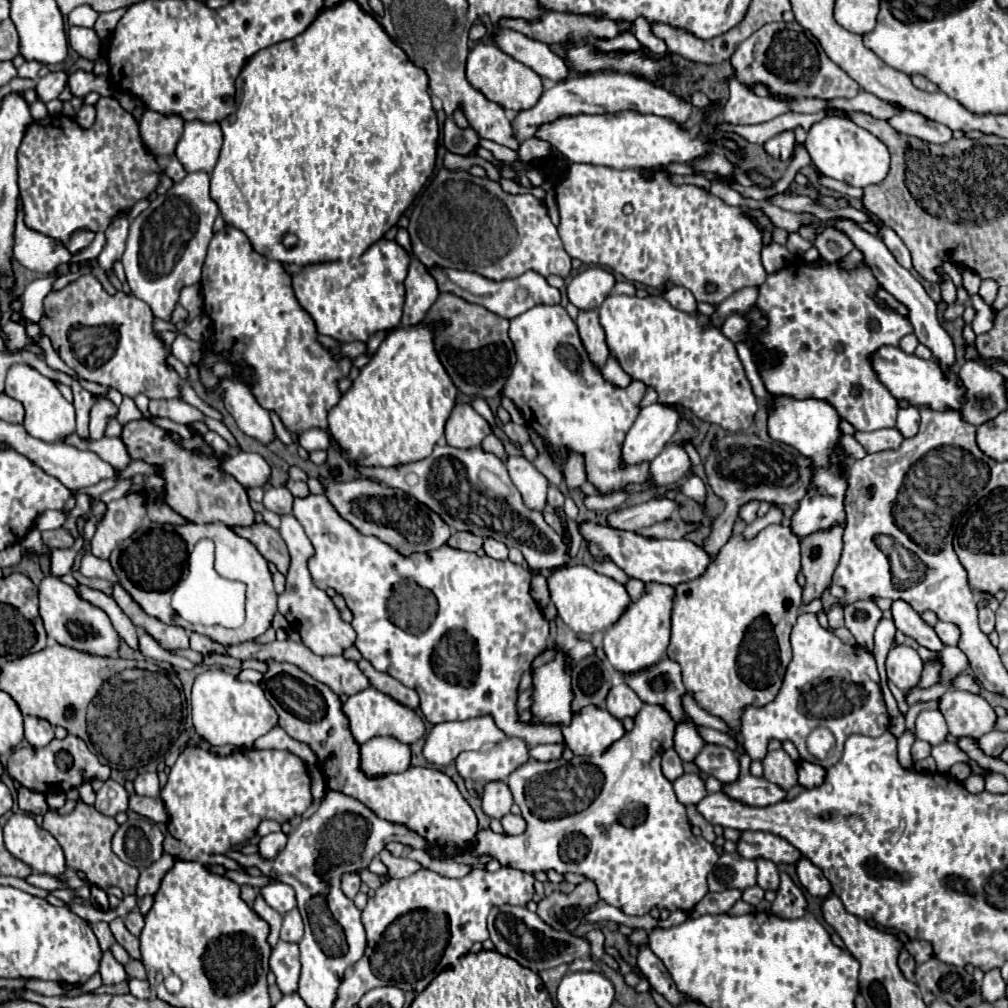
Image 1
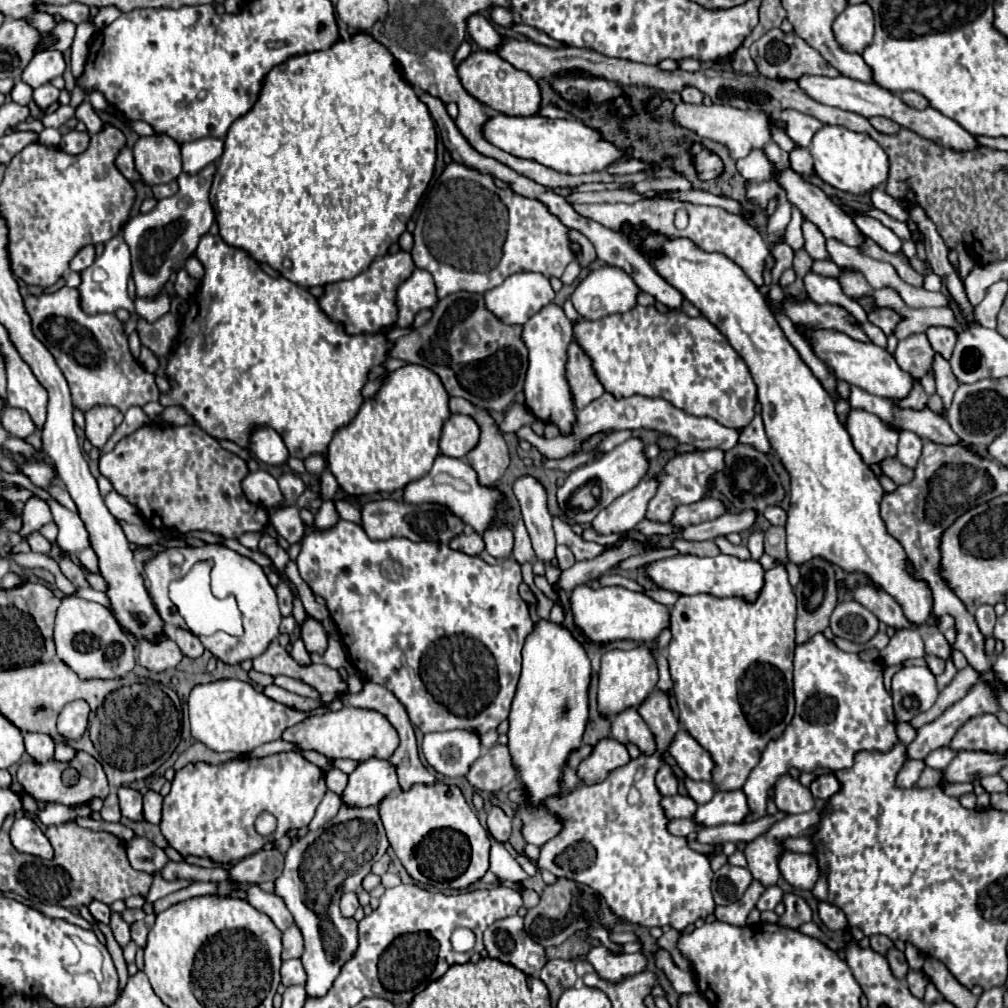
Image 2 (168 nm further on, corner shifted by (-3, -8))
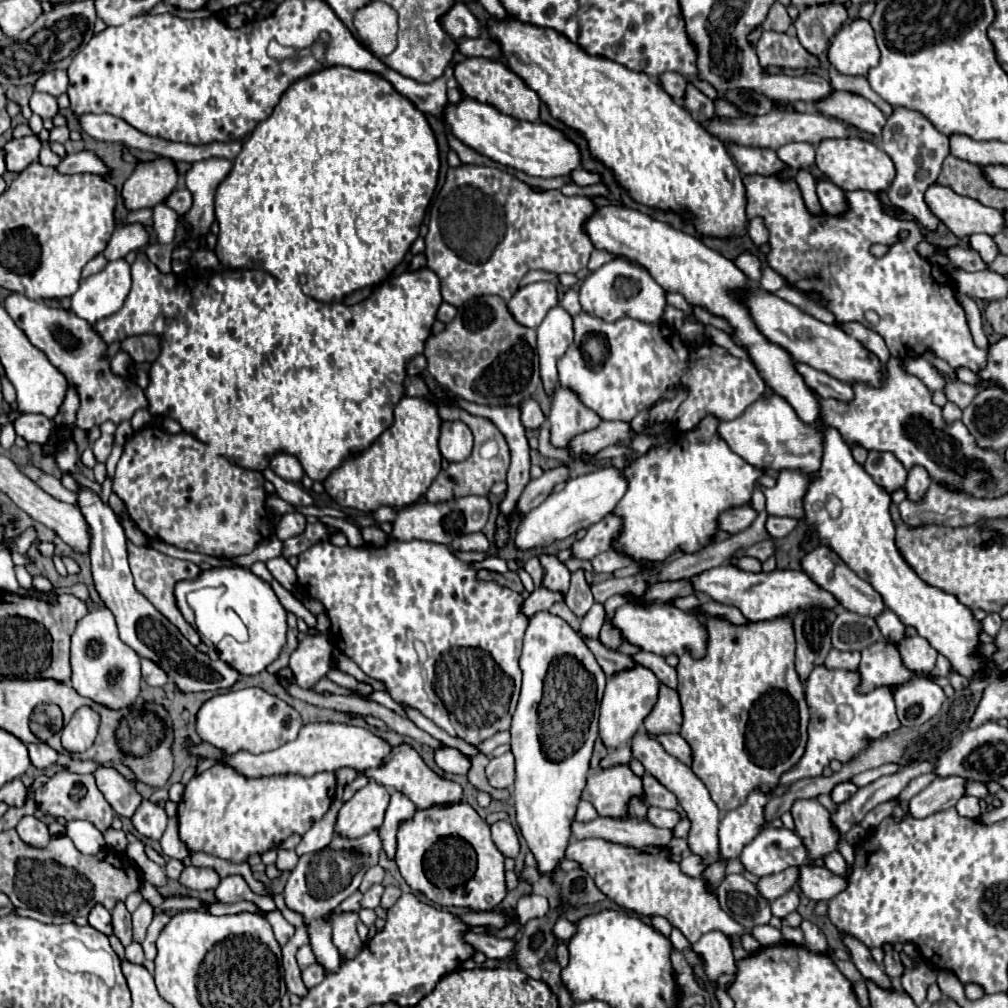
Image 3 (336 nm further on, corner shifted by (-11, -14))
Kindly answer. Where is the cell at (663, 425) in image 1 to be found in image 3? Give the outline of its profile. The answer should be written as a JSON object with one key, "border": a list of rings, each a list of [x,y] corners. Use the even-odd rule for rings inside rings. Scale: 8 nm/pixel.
{"border":[[[603,468],[569,480],[561,492],[547,496],[535,510],[523,516],[513,536],[515,548],[521,552],[533,548],[547,548],[555,540],[563,540],[581,528],[593,526],[617,506],[617,502],[623,498],[625,492],[627,492],[627,482],[623,478],[623,472],[617,468]]]}

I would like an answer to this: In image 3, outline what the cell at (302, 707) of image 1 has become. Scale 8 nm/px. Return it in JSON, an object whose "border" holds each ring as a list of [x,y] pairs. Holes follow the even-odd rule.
{"border":[[[467,802],[443,808],[433,806],[429,810],[417,810],[417,814],[411,820],[403,822],[397,834],[397,866],[405,882],[411,886],[411,890],[425,894],[431,902],[445,908],[461,906],[469,910],[487,912],[497,908],[507,896],[503,854],[493,844],[487,822],[479,818],[479,814]]]}

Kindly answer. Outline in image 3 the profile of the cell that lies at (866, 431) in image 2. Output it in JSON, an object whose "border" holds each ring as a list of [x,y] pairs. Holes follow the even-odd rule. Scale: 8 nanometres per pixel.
{"border":[[[869,452],[867,462],[865,462],[865,470],[889,494],[903,488],[905,480],[907,480],[907,472],[905,472],[903,464],[893,454]]]}

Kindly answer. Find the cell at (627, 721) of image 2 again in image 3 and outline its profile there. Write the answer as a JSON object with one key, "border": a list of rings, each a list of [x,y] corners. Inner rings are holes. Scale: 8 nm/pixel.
{"border":[[[647,732],[633,736],[631,740],[631,748],[633,748],[633,756],[645,766],[645,770],[655,776],[667,790],[671,790],[681,808],[685,810],[689,822],[691,822],[691,830],[687,836],[687,844],[689,850],[697,856],[701,856],[701,862],[705,864],[705,870],[701,872],[701,878],[707,882],[707,890],[711,890],[711,894],[715,894],[715,890],[719,888],[721,880],[725,878],[725,868],[727,868],[727,860],[723,860],[719,856],[719,836],[717,836],[717,828],[719,828],[719,820],[721,820],[721,812],[715,806],[715,802],[711,800],[709,790],[705,788],[705,784],[693,774],[693,770],[683,764],[681,760],[677,760],[675,756],[667,754],[663,750],[663,746],[659,742],[655,742],[655,738],[651,738]]]}

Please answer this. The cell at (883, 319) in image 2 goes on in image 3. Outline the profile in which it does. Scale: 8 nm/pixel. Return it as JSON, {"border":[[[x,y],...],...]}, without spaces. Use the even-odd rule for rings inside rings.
{"border":[[[753,174],[743,176],[743,184],[747,188],[747,218],[749,220],[763,218],[765,228],[769,230],[769,252],[767,252],[769,268],[781,274],[789,286],[805,294],[817,294],[821,300],[825,300],[825,308],[835,316],[835,326],[843,326],[847,322],[865,324],[885,340],[893,358],[905,360],[905,358],[917,358],[923,352],[933,352],[937,358],[945,360],[955,370],[969,368],[973,372],[979,372],[983,370],[983,366],[987,366],[987,348],[977,348],[973,342],[965,310],[955,296],[957,294],[955,280],[941,266],[921,258],[915,248],[925,238],[921,226],[915,220],[889,216],[881,208],[881,200],[875,192],[863,192],[863,190],[845,192],[847,214],[839,214],[839,218],[835,218],[827,212],[811,214],[793,178],[791,182],[779,182],[779,178]],[[899,230],[909,230],[909,238],[905,242],[897,242]],[[873,244],[887,244],[891,250],[883,258],[875,258],[869,252]],[[869,310],[879,316],[877,324],[867,322],[865,312]]]}

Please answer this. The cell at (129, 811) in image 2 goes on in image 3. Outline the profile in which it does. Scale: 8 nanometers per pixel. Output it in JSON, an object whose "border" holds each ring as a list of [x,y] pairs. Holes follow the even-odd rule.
{"border":[[[101,766],[93,772],[97,788],[105,796],[105,800],[111,804],[111,808],[119,816],[133,816],[137,806],[141,804],[141,796],[135,790],[133,784],[129,784],[113,766]]]}

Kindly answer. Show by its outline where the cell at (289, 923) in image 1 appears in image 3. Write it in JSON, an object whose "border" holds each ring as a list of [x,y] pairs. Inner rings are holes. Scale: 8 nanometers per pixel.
{"border":[[[307,944],[307,946],[301,946],[301,948],[297,950],[297,964],[299,964],[301,970],[305,970],[305,968],[311,966],[311,964],[315,964],[315,954],[313,954],[313,950],[311,950],[309,944]]]}

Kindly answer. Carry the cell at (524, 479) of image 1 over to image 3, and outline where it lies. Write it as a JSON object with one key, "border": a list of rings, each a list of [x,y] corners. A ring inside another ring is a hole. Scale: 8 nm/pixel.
{"border":[[[541,554],[541,566],[545,568],[545,576],[543,576],[543,586],[551,592],[559,592],[559,594],[567,594],[569,590],[569,570],[555,558],[549,554]]]}

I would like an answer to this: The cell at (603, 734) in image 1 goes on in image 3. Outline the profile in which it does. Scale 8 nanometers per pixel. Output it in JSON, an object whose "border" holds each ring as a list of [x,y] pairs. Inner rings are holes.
{"border":[[[615,766],[589,774],[587,786],[581,794],[583,800],[591,802],[599,816],[625,818],[627,804],[631,798],[643,798],[643,784],[629,766]]]}

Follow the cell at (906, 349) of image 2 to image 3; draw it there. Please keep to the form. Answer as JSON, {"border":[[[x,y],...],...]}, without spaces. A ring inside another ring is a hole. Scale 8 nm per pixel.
{"border":[[[947,378],[945,394],[947,394],[947,400],[949,400],[949,402],[957,404],[957,406],[963,410],[963,408],[967,408],[967,406],[973,402],[973,398],[975,398],[975,394],[979,394],[979,390],[977,390],[975,386],[963,384],[963,382],[951,382],[951,380]]]}

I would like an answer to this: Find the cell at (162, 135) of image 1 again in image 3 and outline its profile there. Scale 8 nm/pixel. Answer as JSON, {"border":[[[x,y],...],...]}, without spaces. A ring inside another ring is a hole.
{"border":[[[159,158],[153,162],[137,164],[133,174],[125,180],[121,198],[129,212],[141,208],[153,208],[161,204],[177,186],[179,174],[173,160]]]}

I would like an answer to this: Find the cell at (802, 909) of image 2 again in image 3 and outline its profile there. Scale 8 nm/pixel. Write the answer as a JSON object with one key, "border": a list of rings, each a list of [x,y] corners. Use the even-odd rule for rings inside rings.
{"border":[[[803,920],[801,930],[803,930],[803,936],[805,936],[803,946],[807,946],[807,950],[815,950],[815,954],[829,954],[827,940],[815,924],[811,924],[809,920]]]}

